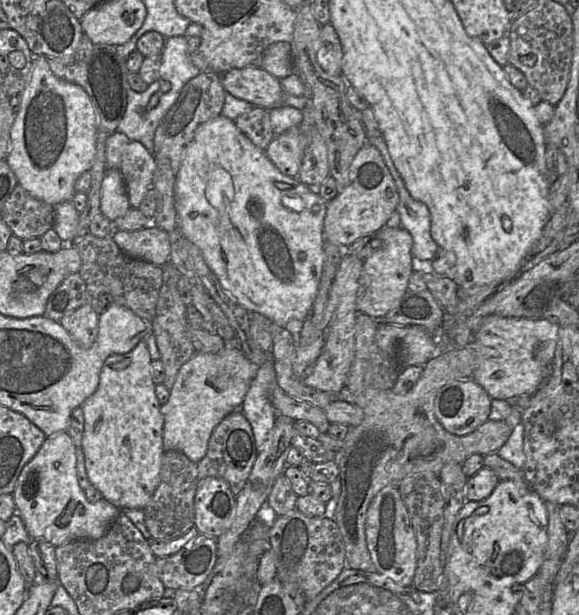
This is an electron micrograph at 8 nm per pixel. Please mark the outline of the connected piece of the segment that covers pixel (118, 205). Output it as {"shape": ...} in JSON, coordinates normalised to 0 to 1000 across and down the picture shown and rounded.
{"shape":[[[185,275],[174,302],[173,346],[195,361],[223,338],[219,306],[207,276]]]}

